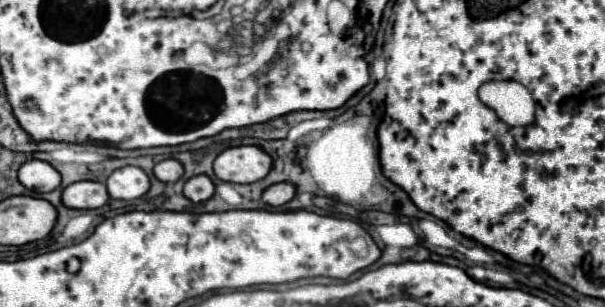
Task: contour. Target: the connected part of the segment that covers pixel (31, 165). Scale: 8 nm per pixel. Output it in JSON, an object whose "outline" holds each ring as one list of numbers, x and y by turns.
{"outline":[[29,160,19,168,19,180,29,190,51,192,61,184,61,174,49,162]]}

